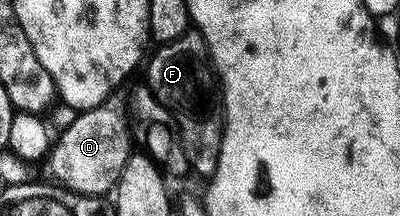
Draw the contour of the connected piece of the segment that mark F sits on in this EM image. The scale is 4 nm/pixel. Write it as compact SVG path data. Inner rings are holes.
M189 30L182 33L177 40L169 44L159 45L157 52L147 57L148 77L146 83L148 89L158 98L163 108L172 113L172 119L178 125L178 141L185 150L185 161L193 173L211 178L216 172L218 158L222 150L222 138L224 137L224 97L222 85L217 77L216 70L208 54L208 44L200 36L199 32Z

